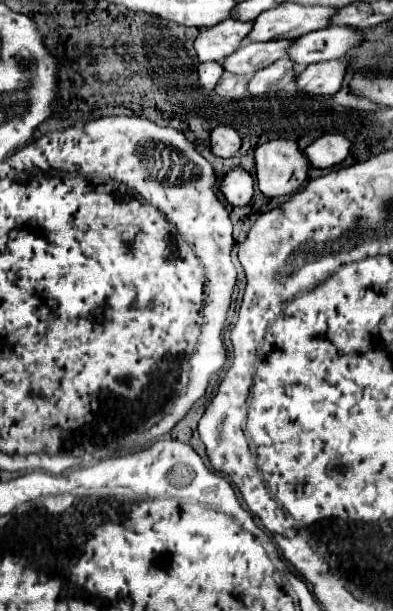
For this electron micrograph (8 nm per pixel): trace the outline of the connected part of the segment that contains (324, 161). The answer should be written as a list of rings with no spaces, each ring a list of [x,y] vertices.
[[[326,134],[304,150],[304,154],[308,154],[310,166],[314,168],[332,168],[344,162],[348,152],[350,140],[344,134]]]

